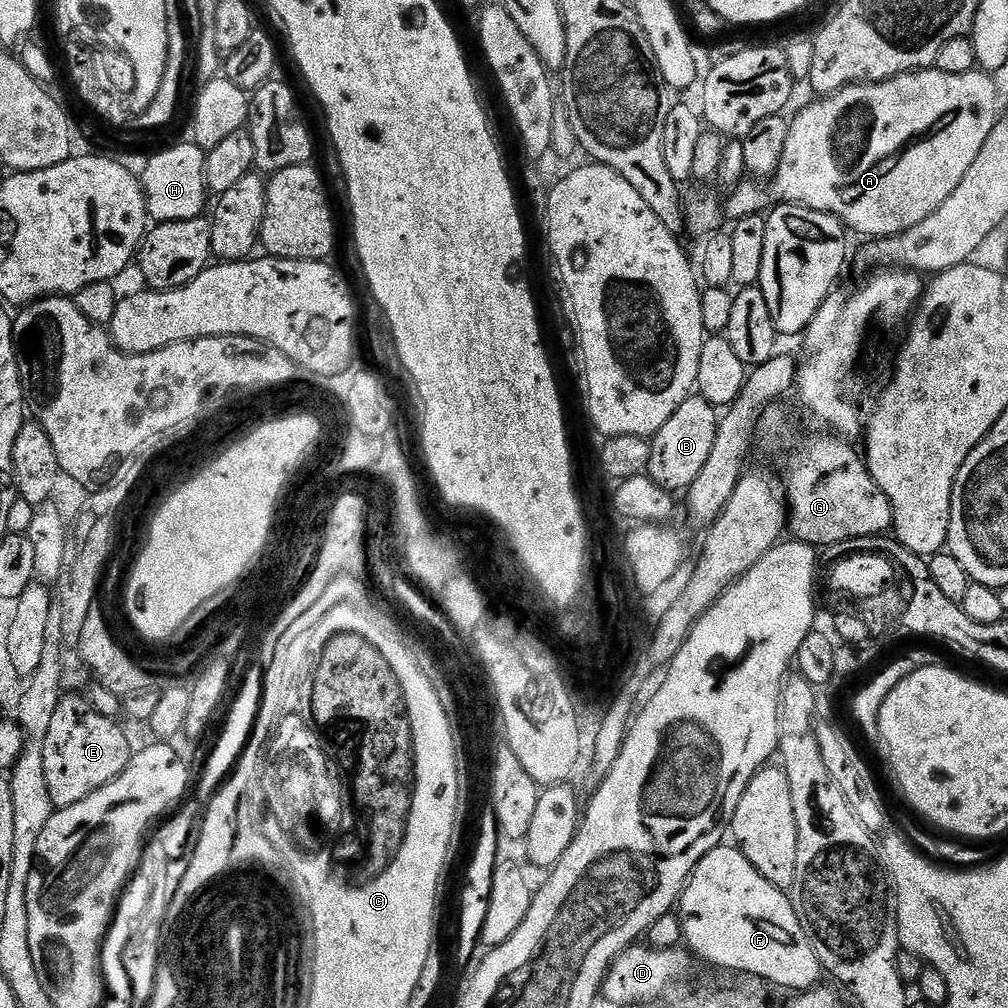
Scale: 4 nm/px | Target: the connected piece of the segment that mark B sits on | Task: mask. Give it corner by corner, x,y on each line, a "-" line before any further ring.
698,394
685,398
682,406
670,414
670,422
666,422
666,426
662,426
662,430
651,437
652,449
647,475
664,489
686,490
696,481
698,474
702,474
702,466
710,462
710,450
714,450
714,438
718,434
719,425
720,416
713,404

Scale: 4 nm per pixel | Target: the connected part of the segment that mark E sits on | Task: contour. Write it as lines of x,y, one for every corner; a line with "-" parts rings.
83,695
61,696
50,730
46,730
42,750
42,770
46,770
46,786
50,789
53,809
82,802
82,798
94,794
94,790
102,790
102,786
114,782
114,778
128,769
134,748
128,745
128,736
118,725
115,719
96,713

